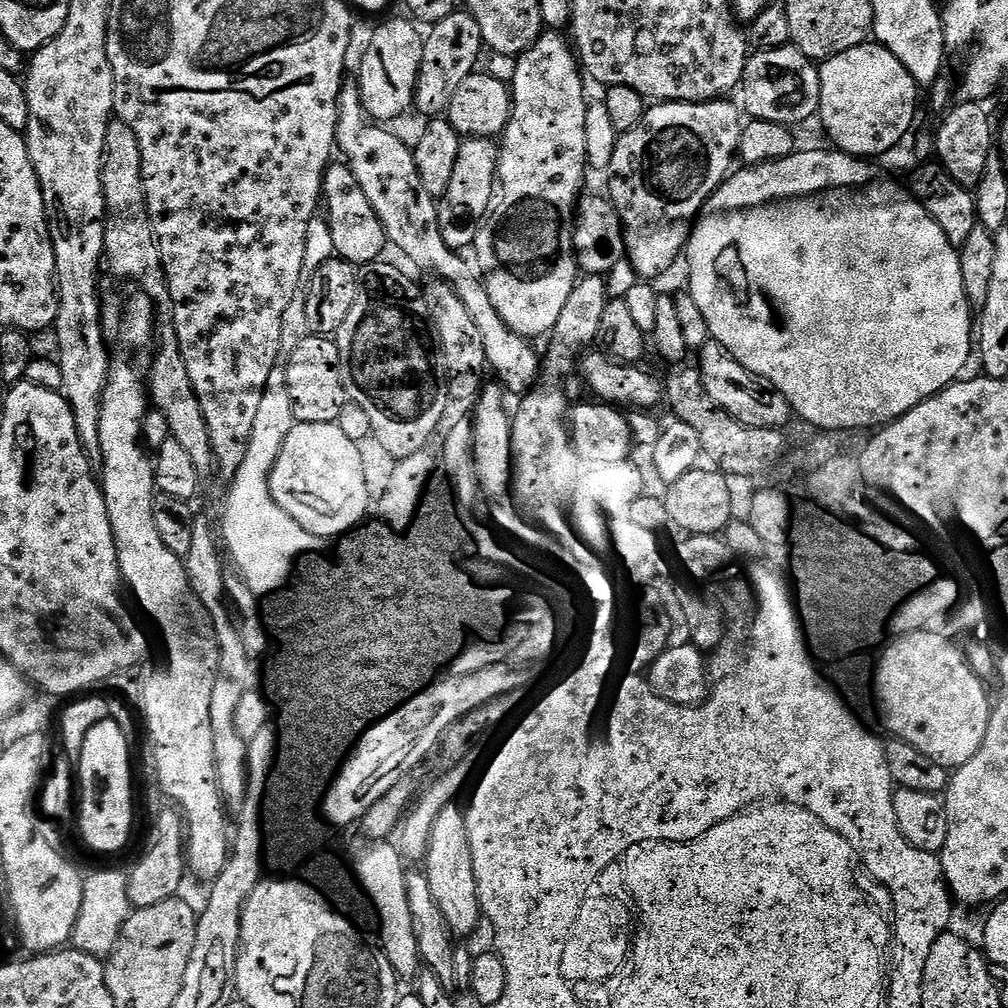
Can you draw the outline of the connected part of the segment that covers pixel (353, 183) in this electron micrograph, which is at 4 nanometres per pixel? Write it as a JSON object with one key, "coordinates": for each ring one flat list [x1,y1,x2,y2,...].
{"coordinates":[[333,162,324,171,322,204,325,209,328,207,326,219,339,259,348,260,357,266,367,266,377,263,383,257,380,255,383,254,384,248,389,247,388,235,378,214,374,212,374,206,370,204,370,198,366,198,362,186,358,186,358,178,354,178,347,163]]}

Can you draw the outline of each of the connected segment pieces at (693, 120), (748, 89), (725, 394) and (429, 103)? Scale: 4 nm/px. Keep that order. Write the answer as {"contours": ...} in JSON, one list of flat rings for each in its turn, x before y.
{"contours":[[[717,98,707,101,702,104,681,104,679,102,656,102,651,105,645,111,642,122,638,122,638,126,634,126,634,130,629,132,619,133,616,137,616,146,614,148,614,158,610,162,610,166,607,170,608,191,607,195,610,197,610,201,613,207,616,208,617,214,620,216,620,220,624,227,624,242,626,250,626,259,635,269,637,275,648,282,656,282,659,276,664,276,672,267,676,264,676,259,681,259,682,253,687,249,688,237,691,236,694,227,694,221,703,213,704,206,707,204,708,199,713,196,728,179,730,173,733,171,734,165,732,165,732,159,737,159,740,151,740,135,744,132,745,121,740,120,742,112,739,107,736,108,731,104,731,99]],[[794,46,756,50,748,58,742,81,743,92,742,108,751,119,789,126,800,124,811,116,813,119,820,111,820,70,813,60]],[[709,339,708,345,699,349,698,367,700,370,700,381,706,386,706,394,710,394,710,402,714,402,716,408,726,410,738,422,746,426,758,426,759,428,783,429,788,419,793,419,794,413,790,402,781,392,766,378,754,376,742,362,738,362,714,339]],[[461,10,442,18,427,29,424,37,424,53,420,67,419,80,416,83,415,111,420,111,424,118,436,118,447,113,458,86,466,82,477,71,480,52,485,51,482,30,471,12]]]}

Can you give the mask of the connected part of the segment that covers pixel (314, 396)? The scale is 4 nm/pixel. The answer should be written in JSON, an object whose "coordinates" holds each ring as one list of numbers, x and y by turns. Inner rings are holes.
{"coordinates":[[309,334,286,360,286,382,294,406,297,424,334,424,350,402,348,370,344,367,342,350,332,336]]}

